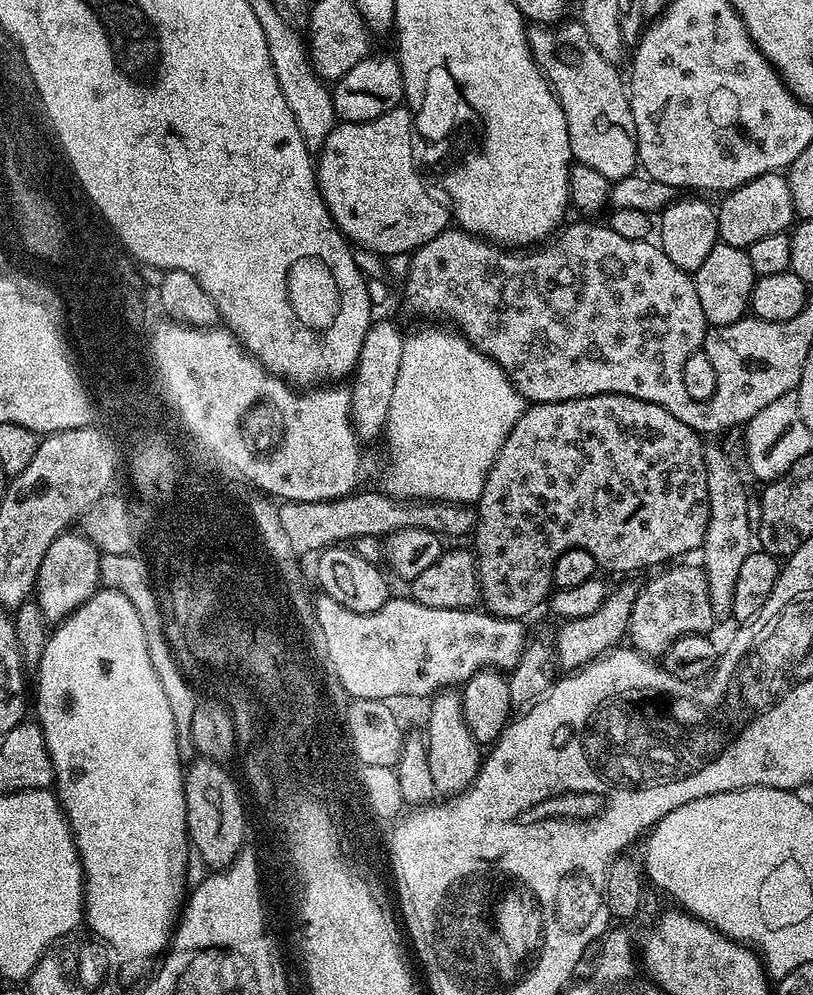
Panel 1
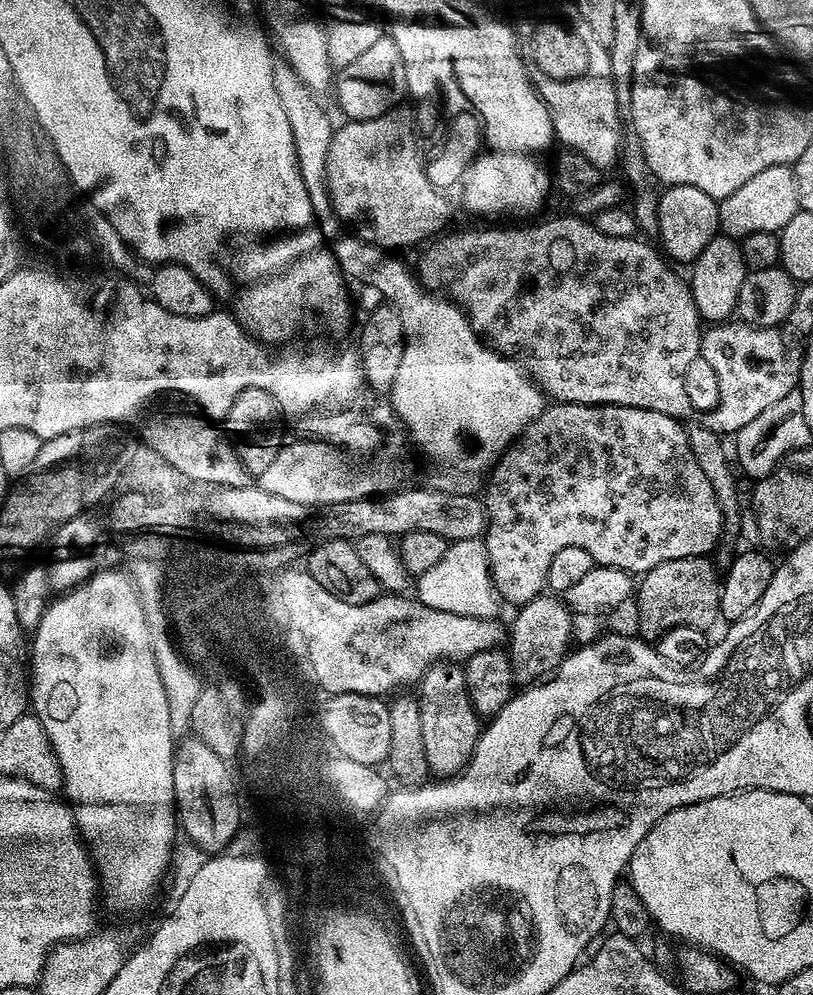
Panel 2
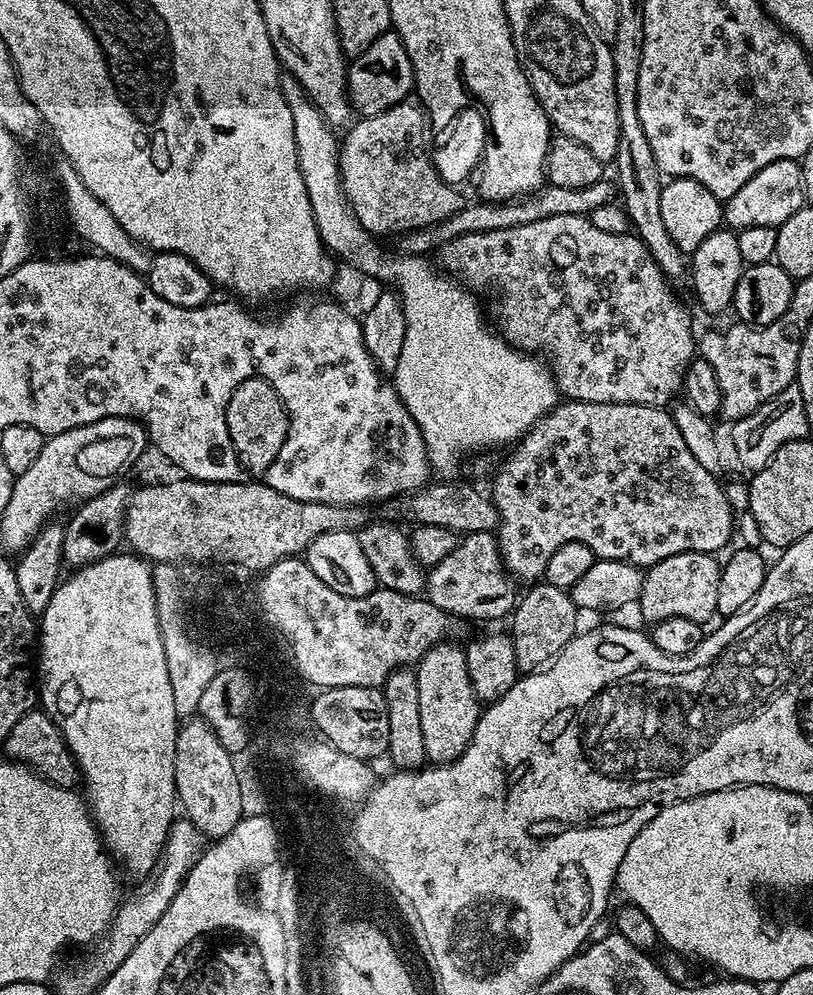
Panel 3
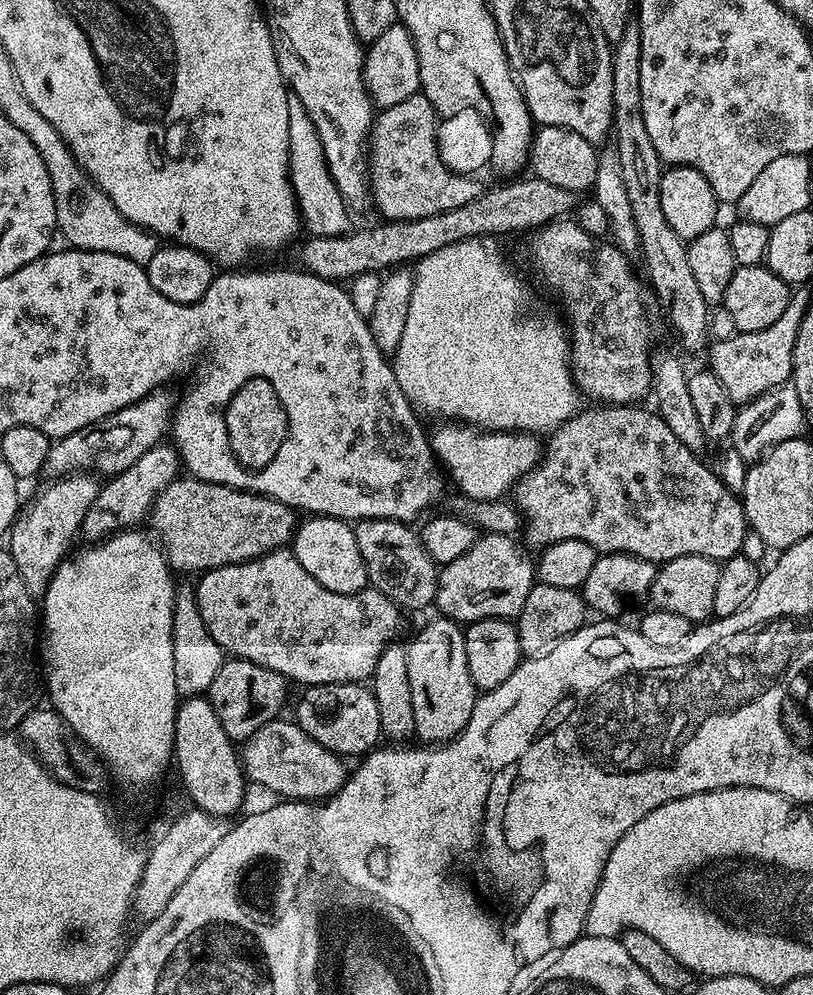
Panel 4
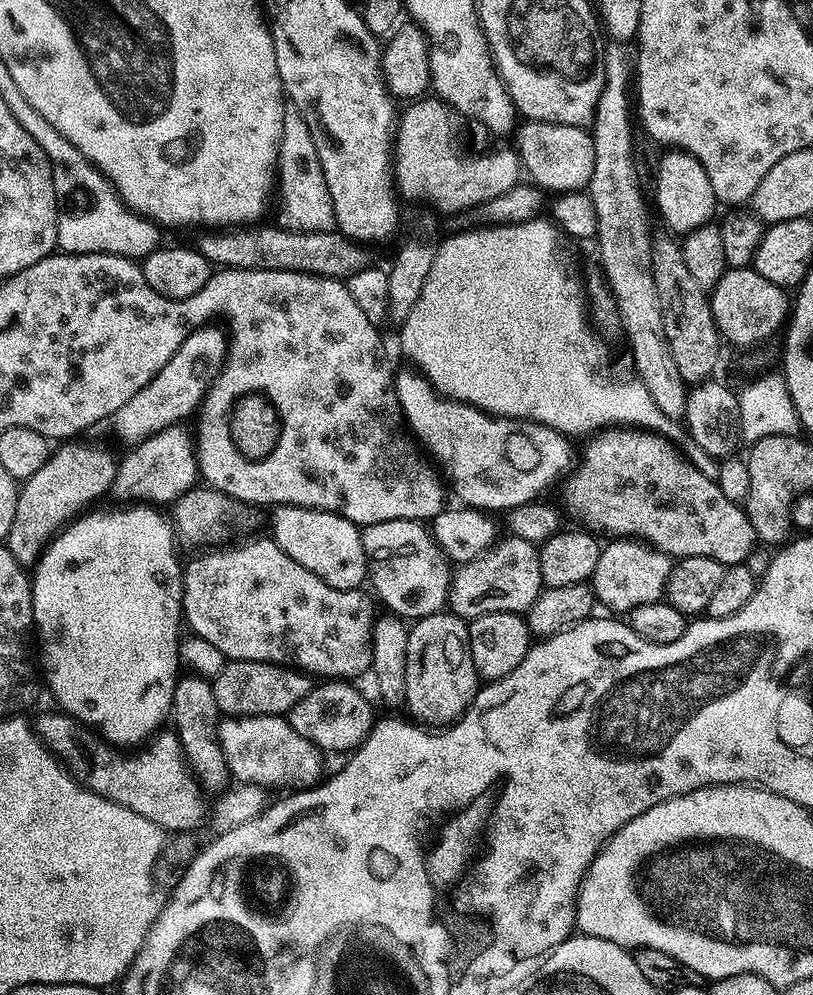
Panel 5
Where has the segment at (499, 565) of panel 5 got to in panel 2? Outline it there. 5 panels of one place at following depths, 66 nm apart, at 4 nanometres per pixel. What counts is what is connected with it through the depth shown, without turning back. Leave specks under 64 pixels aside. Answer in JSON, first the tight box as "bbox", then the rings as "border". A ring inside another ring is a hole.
{"bbox":[415,539,502,619],"border":[[[483,539],[454,540],[446,554],[426,574],[415,577],[415,599],[421,600],[430,610],[446,610],[446,614],[462,614],[466,618],[497,619],[502,601],[492,581],[490,562]]]}

